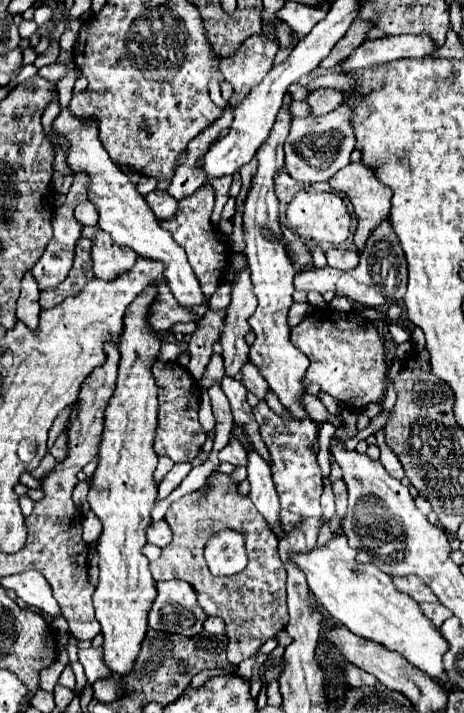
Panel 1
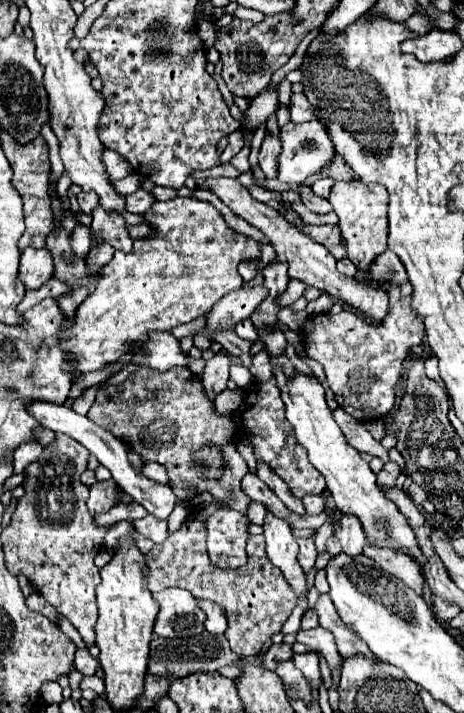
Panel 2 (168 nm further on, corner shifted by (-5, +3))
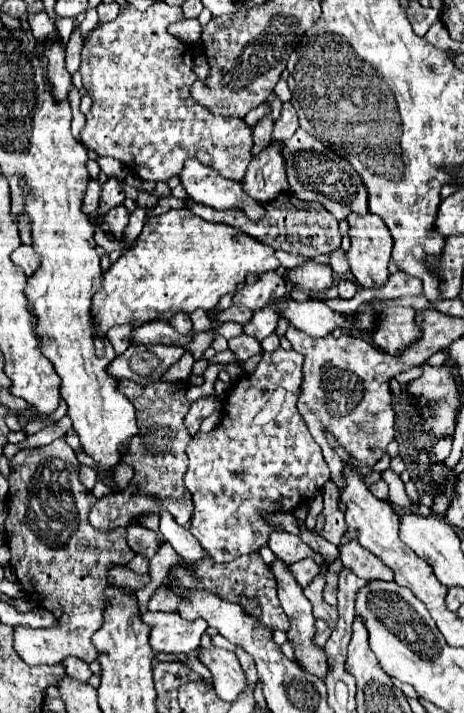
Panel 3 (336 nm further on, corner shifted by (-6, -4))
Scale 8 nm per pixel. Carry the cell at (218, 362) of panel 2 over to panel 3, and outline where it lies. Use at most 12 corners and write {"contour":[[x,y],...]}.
{"contour":[[205,395],[191,405],[187,429],[191,435],[211,413],[221,411],[223,405],[215,395]]}

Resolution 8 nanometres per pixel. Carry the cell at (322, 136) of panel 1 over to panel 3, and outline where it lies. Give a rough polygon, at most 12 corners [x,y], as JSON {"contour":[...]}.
{"contour":[[273,139],[251,159],[243,189],[269,203],[289,191],[283,149]]}

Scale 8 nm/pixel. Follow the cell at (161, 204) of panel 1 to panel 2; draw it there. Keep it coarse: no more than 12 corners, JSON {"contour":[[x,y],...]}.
{"contour":[[146,190],[126,196],[130,212],[144,214],[156,200]]}

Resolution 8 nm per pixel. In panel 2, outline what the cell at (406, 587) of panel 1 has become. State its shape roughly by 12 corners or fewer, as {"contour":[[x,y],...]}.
{"contour":[[364,546],[362,554],[422,596],[422,574],[410,556]]}

